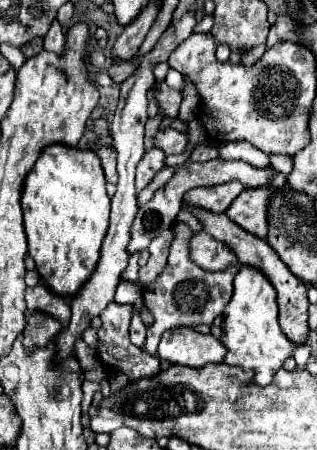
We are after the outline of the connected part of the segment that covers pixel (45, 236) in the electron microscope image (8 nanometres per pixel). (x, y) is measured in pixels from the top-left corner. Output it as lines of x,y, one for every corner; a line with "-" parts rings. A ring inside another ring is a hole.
49,145
41,153
37,165
25,179
21,205
29,255
51,293
75,297
91,277
109,227
109,203
103,167
93,151

